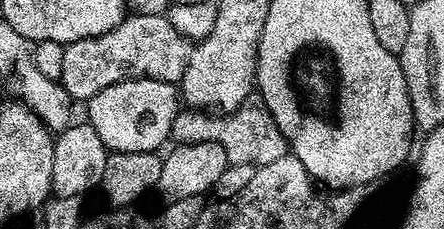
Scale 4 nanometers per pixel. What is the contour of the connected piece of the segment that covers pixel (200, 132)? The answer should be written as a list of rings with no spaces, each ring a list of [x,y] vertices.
[[[246,101],[234,111],[220,117],[214,117],[200,109],[178,110],[175,125],[171,125],[171,139],[177,145],[218,143],[227,153],[230,164],[246,163],[249,169],[271,165],[271,161],[279,161],[279,157],[290,154],[289,143],[283,133],[279,133],[279,125],[275,125],[271,113],[260,101]]]

